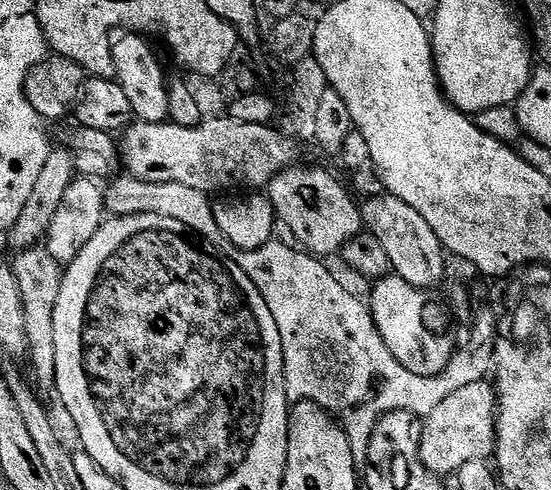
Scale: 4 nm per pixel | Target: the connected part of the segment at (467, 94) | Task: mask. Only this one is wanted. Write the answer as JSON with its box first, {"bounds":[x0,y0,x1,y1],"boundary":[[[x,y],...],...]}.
{"bounds":[434,55,533,113],"boundary":[[[434,55],[435,77],[452,107],[464,113],[514,104],[533,74],[533,55]]]}

